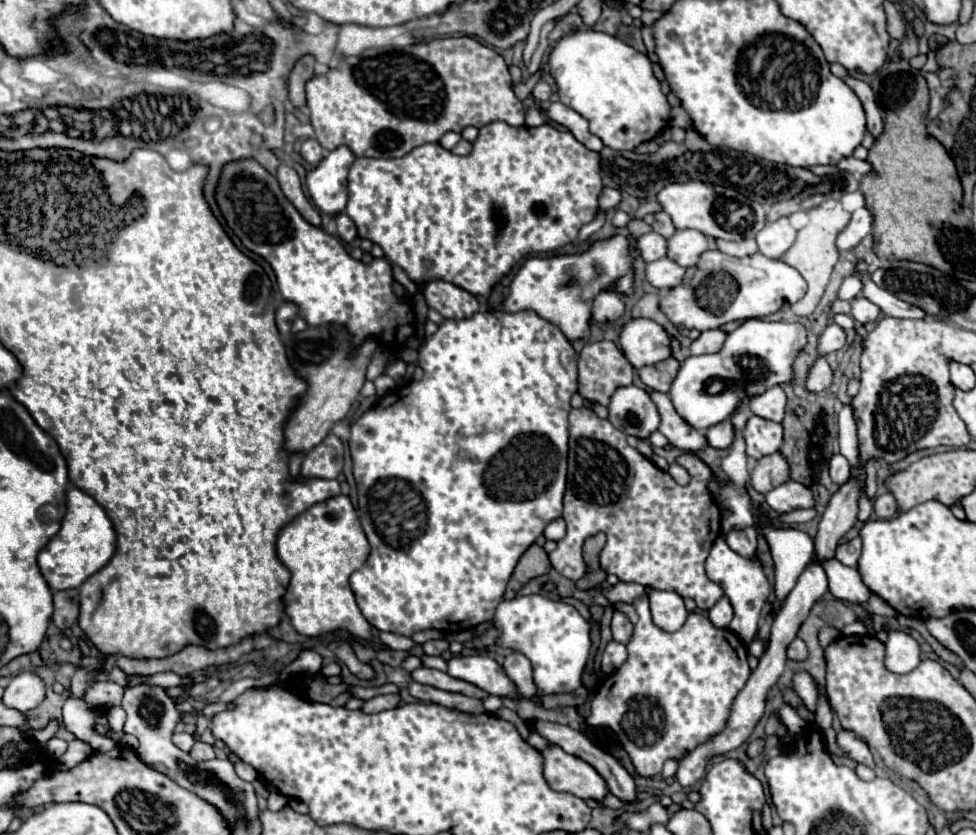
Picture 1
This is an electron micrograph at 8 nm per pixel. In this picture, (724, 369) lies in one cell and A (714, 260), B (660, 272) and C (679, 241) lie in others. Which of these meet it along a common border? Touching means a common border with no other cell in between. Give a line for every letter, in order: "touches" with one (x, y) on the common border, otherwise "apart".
A: touches (752, 318)
B: apart
C: apart

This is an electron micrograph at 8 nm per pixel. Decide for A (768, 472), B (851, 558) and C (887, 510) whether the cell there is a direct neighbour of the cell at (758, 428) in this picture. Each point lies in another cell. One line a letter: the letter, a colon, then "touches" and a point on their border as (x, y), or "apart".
A: touches (767, 455)
B: apart
C: apart

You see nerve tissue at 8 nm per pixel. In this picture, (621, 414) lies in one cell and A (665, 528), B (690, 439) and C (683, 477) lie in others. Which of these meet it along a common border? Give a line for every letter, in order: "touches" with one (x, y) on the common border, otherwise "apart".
A: touches (616, 427)
B: touches (657, 408)
C: apart

